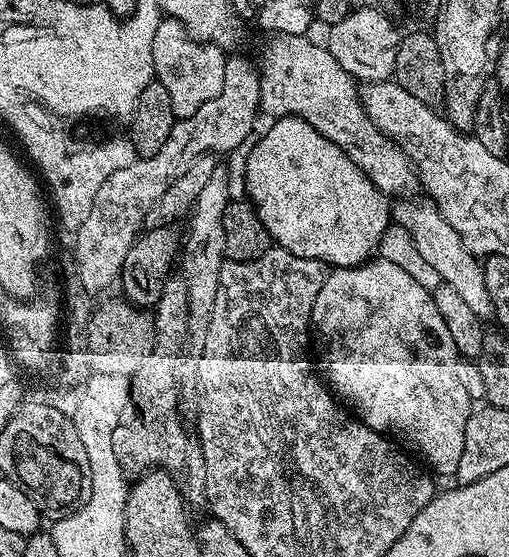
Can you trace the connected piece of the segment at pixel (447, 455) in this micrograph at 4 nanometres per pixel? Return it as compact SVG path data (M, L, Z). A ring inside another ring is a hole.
M370 258L364 264L356 264L353 268L333 268L326 275L323 286L319 286L319 294L315 294L315 306L311 310L311 340L315 345L316 363L327 381L328 387L334 397L352 415L356 416L361 423L367 425L371 430L380 432L402 445L410 444L426 460L424 463L438 477L440 477L439 475L450 476L450 478L456 477L459 458L463 454L463 434L467 434L467 418L471 411L471 403L469 404L471 394L467 390L467 386L464 385L462 376L463 357L458 352L455 341L451 338L443 318L439 315L439 310L433 301L433 292L430 289L419 286L419 282L415 282L415 278L411 278L411 274L406 274L401 267L395 266L395 262L387 262L380 258Z

